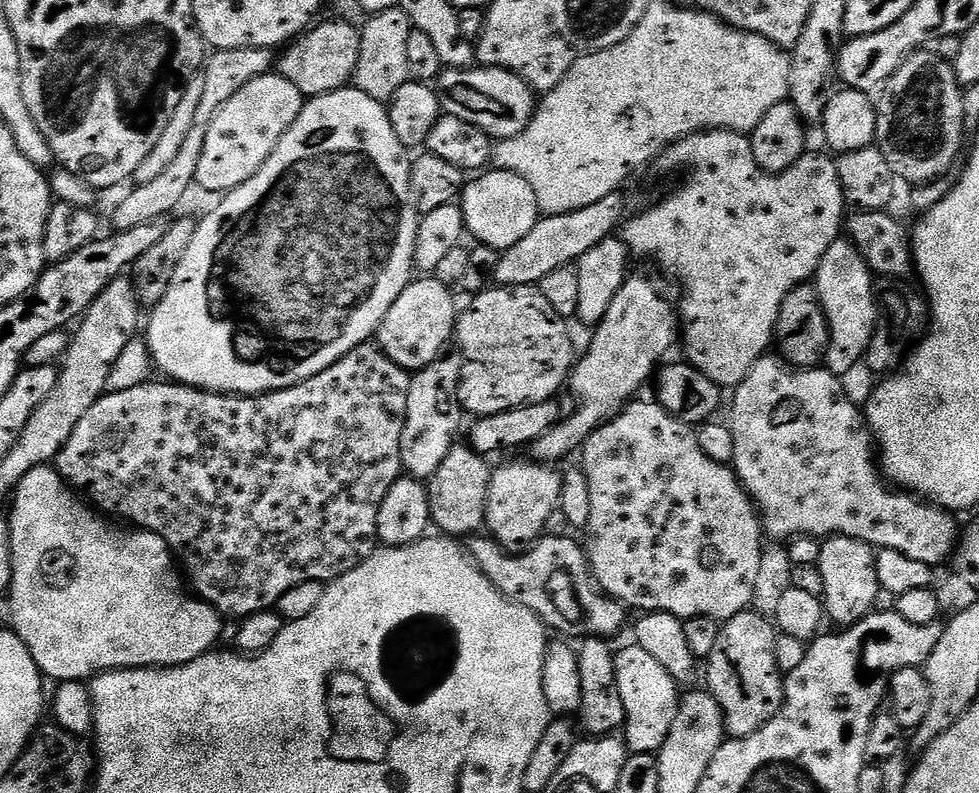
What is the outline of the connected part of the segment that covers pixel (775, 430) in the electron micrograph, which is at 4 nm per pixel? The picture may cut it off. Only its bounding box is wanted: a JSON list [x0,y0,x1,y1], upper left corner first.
[730,354,960,566]

